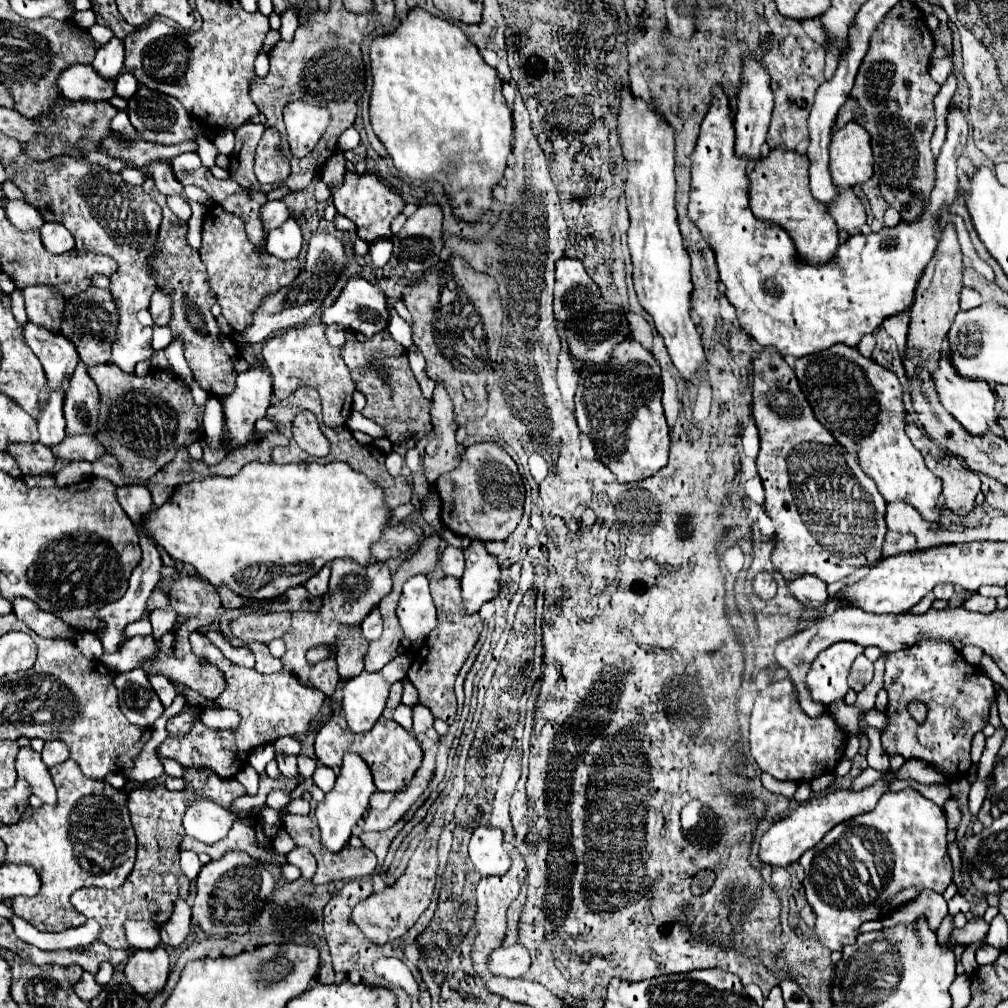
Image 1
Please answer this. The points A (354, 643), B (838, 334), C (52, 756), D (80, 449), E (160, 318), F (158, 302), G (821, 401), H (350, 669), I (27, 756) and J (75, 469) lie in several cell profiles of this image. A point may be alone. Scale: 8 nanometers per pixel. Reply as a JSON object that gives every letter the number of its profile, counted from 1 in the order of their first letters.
{"A":1,"B":2,"C":3,"D":4,"E":5,"F":5,"G":6,"H":1,"I":7,"J":8}

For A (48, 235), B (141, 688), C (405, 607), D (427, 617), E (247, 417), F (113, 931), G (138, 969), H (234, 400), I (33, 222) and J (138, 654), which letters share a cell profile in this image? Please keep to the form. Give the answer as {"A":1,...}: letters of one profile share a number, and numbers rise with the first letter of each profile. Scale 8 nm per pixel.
{"A":1,"B":2,"C":3,"D":3,"E":4,"F":5,"G":6,"H":4,"I":7,"J":8}

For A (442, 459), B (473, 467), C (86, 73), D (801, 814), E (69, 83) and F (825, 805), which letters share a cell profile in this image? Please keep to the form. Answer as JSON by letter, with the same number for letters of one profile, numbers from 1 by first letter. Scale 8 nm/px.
{"A":1,"B":2,"C":3,"D":4,"E":3,"F":4}

